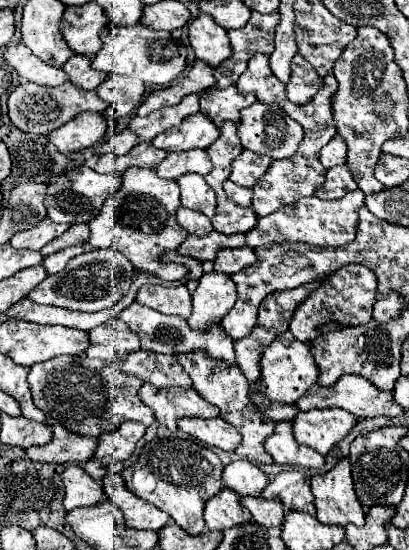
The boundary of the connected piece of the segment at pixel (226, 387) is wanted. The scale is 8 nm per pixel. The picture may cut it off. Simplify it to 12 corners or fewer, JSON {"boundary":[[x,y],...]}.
{"boundary":[[204,351],[178,353],[194,389],[240,431],[240,457],[272,463],[274,423],[248,399],[236,365]]}

